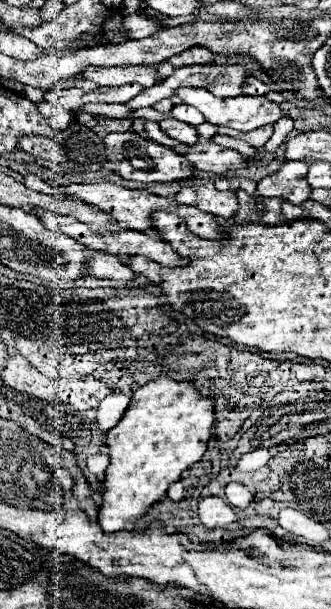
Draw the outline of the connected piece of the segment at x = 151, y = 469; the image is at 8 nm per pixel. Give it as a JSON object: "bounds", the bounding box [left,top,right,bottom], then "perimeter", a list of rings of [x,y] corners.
{"bounds":[98,378,214,534],"perimeter":[[[160,378],[134,390],[124,418],[106,434],[110,464],[104,476],[104,490],[102,490],[104,502],[98,510],[98,522],[102,530],[106,534],[126,530],[128,522],[134,524],[140,516],[144,516],[150,510],[152,504],[160,502],[168,486],[180,480],[180,474],[204,456],[212,426],[214,426],[214,402],[210,398],[202,398],[190,382],[174,382],[170,378]]]}

